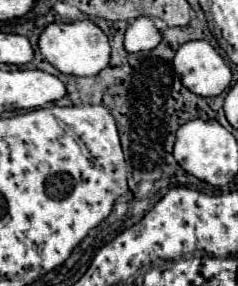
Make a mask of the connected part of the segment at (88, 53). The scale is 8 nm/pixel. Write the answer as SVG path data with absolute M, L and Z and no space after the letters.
M80 20L80 22L70 22L70 24L60 24L60 22L48 24L46 30L40 34L38 48L42 56L56 70L60 70L62 74L70 74L70 76L96 76L110 62L108 38L90 20Z

